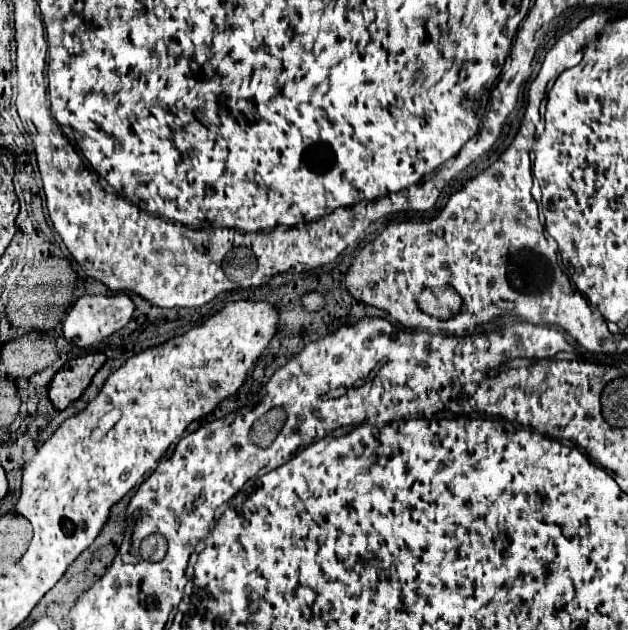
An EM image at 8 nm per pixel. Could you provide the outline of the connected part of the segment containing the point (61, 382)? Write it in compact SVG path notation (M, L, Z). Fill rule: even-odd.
M90 353L78 359L70 359L52 379L50 383L50 401L52 405L62 411L72 401L76 401L84 389L90 385L96 371L106 363L104 353Z

